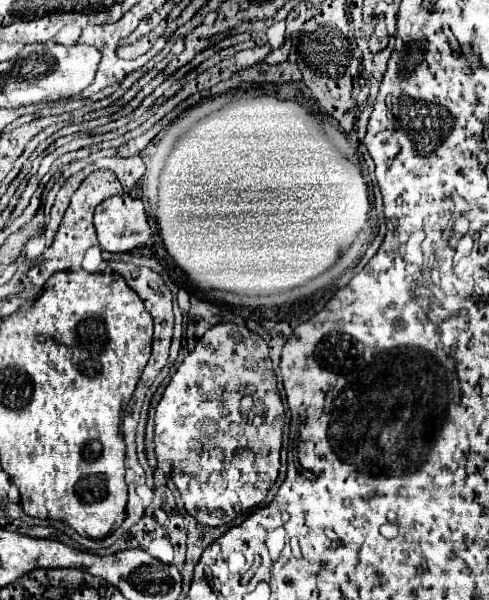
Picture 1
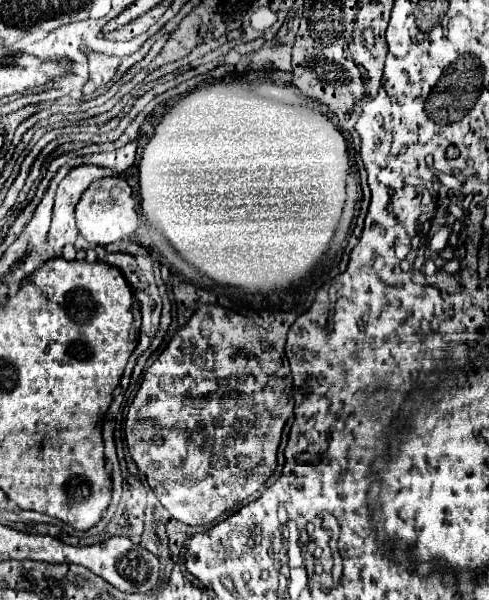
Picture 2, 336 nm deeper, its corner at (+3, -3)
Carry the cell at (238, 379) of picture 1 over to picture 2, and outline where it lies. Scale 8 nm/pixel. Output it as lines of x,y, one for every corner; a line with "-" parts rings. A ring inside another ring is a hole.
203,304
195,310
195,314
189,318
189,322
169,338
165,350
145,370
141,388
139,388
133,404
129,406
127,420
125,420
127,450
133,458
133,462
137,464
137,468
145,474
147,484
151,486
155,496
161,500
161,504
169,510
169,514
175,520
191,524
191,526
211,524
219,516
235,510
245,498
249,498
251,494
255,494
261,488
261,484
267,480
267,476
271,476
271,472
277,464
277,448
279,448
279,440
282,440
281,430
290,420
292,420
291,426
294,422
294,398
293,396
291,398
291,394
293,394
291,372
289,372
289,362
283,352
283,346
277,346
275,342
271,342
269,332
265,332
265,328
255,324
251,318
241,316
239,312
217,306
217,304

